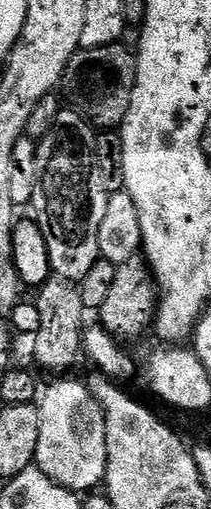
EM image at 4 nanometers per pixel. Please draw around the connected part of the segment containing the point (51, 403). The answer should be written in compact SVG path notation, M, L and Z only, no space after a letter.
M62 377L59 383L43 390L37 404L40 413L40 441L36 445L34 463L53 483L75 493L90 493L106 478L106 418L102 406L92 397L85 382Z

